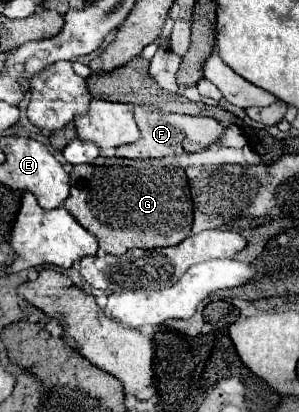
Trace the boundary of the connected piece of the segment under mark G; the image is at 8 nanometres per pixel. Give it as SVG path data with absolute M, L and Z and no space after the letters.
M75 165L69 173L71 193L65 209L91 231L99 247L111 255L123 255L133 247L153 249L181 243L191 233L193 203L189 183L179 167L135 165Z

